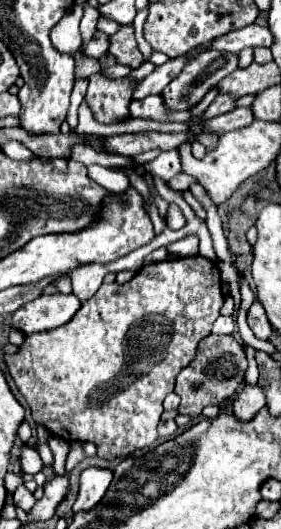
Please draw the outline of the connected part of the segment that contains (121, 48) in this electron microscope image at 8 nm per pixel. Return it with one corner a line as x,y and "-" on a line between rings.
123,25
115,35
111,35
111,45
109,53
117,57
119,63
139,67
143,63
143,55
137,47
135,35
133,35
133,25

